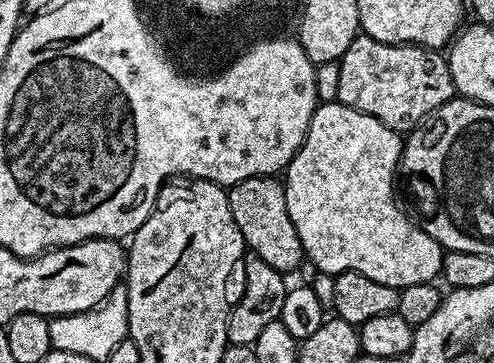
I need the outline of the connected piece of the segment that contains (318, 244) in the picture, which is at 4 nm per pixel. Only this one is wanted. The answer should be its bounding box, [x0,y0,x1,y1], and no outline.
[283,102,445,288]

